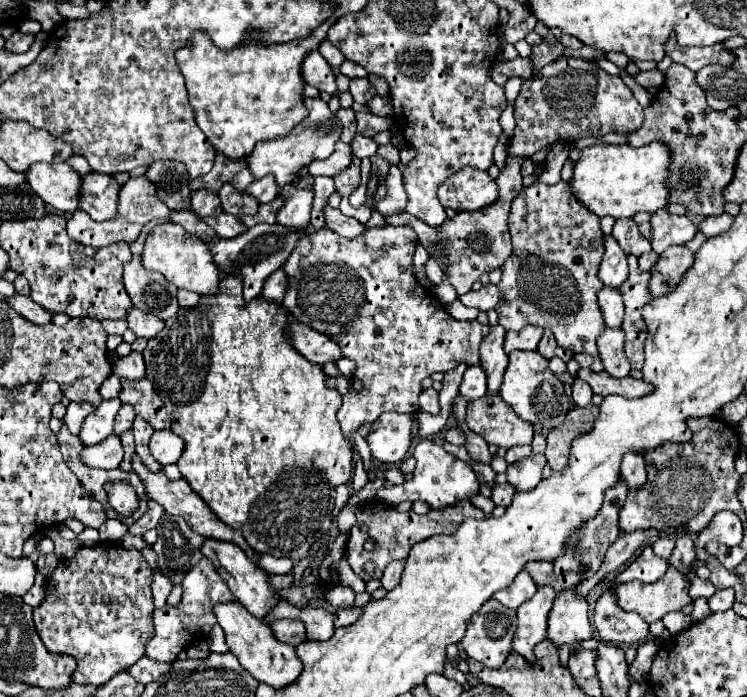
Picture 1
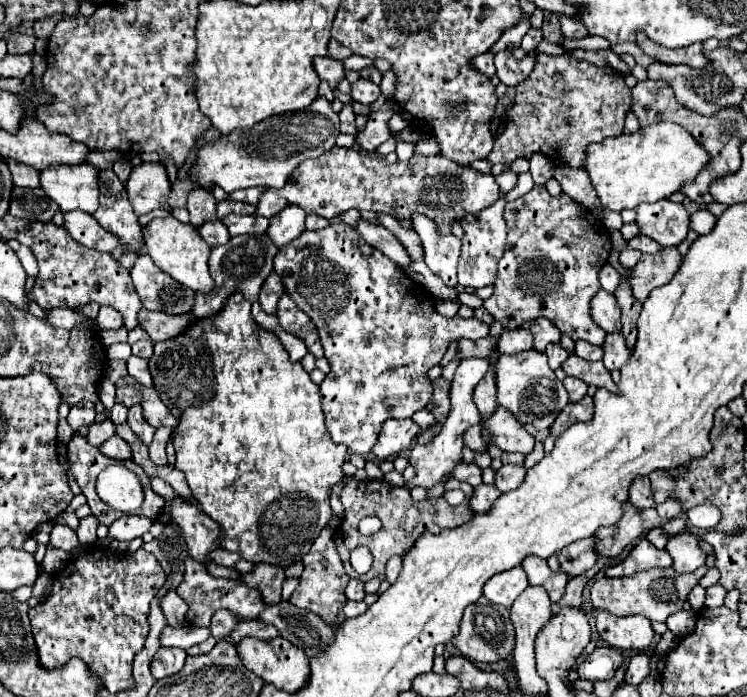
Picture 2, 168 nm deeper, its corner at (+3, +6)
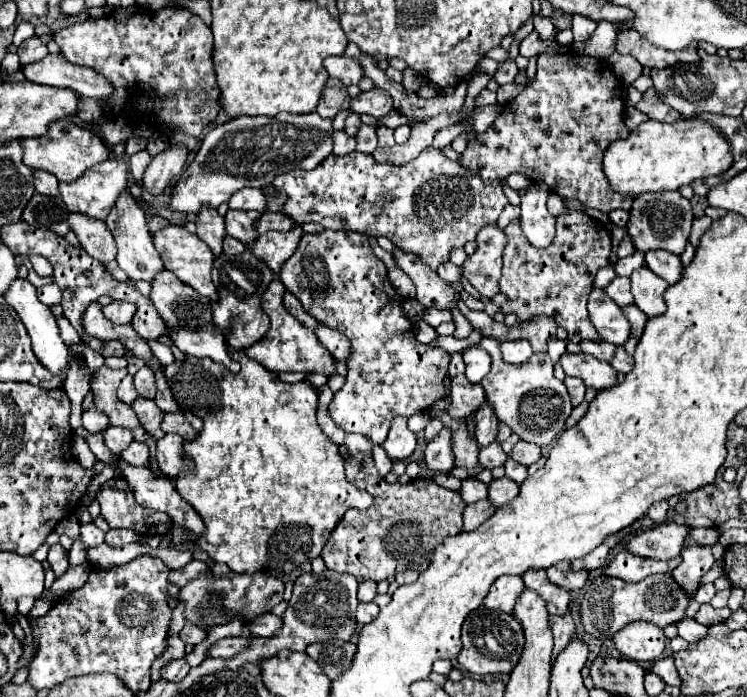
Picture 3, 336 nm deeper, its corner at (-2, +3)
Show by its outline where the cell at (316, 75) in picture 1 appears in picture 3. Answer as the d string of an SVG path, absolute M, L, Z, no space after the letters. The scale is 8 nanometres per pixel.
M327 57L323 61L329 77L335 77L339 79L343 85L357 85L359 79L363 77L363 69L359 69L359 63L357 61L351 61L347 57Z

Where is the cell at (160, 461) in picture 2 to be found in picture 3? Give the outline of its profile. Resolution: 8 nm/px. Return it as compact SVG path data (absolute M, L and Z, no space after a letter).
M167 433L157 441L157 463L161 473L171 479L175 479L185 469L193 469L191 463L183 459L183 437L177 433Z

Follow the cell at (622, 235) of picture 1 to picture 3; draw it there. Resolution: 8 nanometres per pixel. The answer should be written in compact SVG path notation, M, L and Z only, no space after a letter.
M661 249L647 251L645 263L651 271L655 271L659 277L663 277L669 285L677 283L679 277L681 277L683 265L681 265L679 257L673 255L673 253L667 253L667 251L661 251Z

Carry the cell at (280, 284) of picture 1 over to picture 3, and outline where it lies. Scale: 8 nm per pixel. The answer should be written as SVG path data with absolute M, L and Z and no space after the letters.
M275 277L275 281L271 281L267 291L263 293L263 301L261 301L263 311L271 319L271 329L265 333L265 337L261 341L251 345L245 353L275 373L281 373L281 371L307 371L309 373L309 371L315 371L315 373L323 373L323 375L331 377L335 373L331 353L319 343L317 335L311 333L311 329L303 327L291 313L287 313L287 309L283 307L283 293L285 293L285 285Z

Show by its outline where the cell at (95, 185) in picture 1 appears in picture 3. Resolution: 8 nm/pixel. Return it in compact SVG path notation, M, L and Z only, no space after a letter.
M125 189L115 207L111 209L109 217L105 219L109 231L113 233L115 237L115 243L117 243L117 263L119 267L131 277L131 279L143 279L143 281L151 281L151 277L155 277L155 273L159 273L163 269L163 263L161 263L161 257L157 253L157 249L153 247L153 239L149 235L149 229L147 229L147 221L145 221L145 215L143 215L143 209L137 207L135 199L131 197L129 189Z

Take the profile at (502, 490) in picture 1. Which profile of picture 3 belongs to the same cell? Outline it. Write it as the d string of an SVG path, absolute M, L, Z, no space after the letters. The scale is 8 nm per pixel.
M481 499L467 505L463 511L463 529L473 531L479 523L485 523L493 513L495 513L495 507L489 499Z

